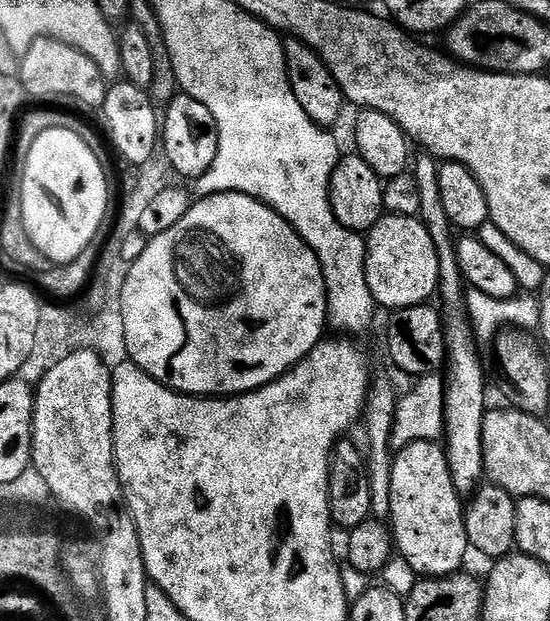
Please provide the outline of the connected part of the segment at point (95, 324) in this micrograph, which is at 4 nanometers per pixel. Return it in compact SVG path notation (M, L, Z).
M113 305L113 307L101 310L99 317L91 319L87 323L63 310L66 308L54 306L50 310L49 308L46 310L44 319L39 327L38 337L35 339L35 348L31 351L31 356L27 359L27 363L23 367L19 367L16 375L17 379L36 386L40 384L46 373L51 371L51 368L81 349L91 349L99 353L110 370L115 370L129 361L126 327L124 326L123 313L120 306Z

